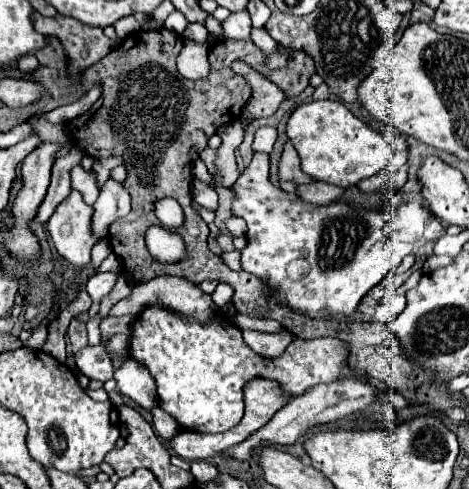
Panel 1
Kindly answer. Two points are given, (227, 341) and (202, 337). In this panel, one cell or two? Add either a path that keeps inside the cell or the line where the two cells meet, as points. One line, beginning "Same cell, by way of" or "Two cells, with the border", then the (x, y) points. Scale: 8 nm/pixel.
Same cell, by way of (206, 333)

